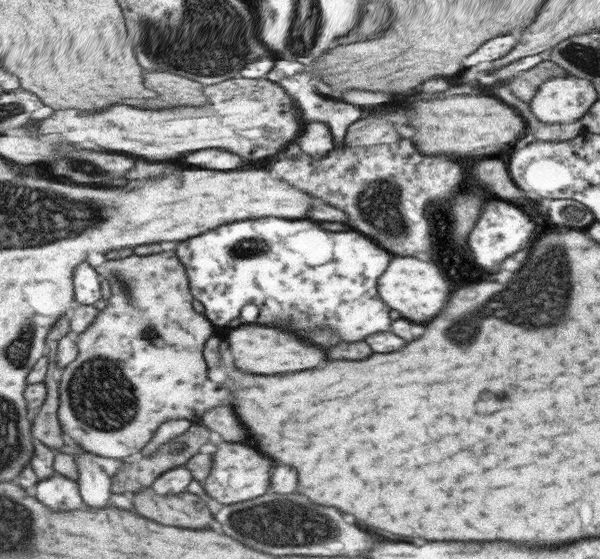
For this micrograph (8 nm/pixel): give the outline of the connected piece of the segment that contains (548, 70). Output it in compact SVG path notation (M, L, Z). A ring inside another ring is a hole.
M545 58L538 65L530 67L528 71L514 75L507 87L514 97L518 97L520 101L529 102L538 86L542 85L544 81L548 81L552 77L564 77L567 74L566 70Z

